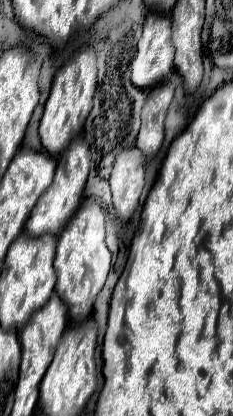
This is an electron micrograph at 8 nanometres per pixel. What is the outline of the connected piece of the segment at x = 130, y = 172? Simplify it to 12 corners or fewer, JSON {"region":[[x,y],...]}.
{"region":[[136,145],[116,157],[110,189],[126,223],[144,189],[144,155]]}

